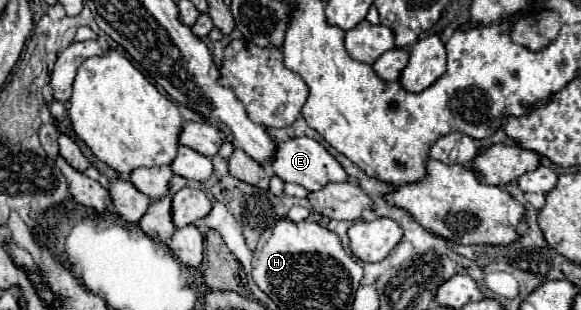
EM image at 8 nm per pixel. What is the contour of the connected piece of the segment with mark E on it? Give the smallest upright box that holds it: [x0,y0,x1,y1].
[271,136,349,192]

